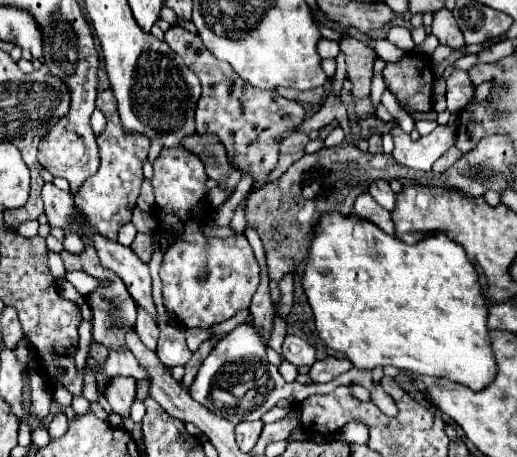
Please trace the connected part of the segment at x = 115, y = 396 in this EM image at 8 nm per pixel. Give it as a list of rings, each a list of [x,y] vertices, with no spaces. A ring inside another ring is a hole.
[[[113,377],[111,385],[107,387],[107,401],[111,405],[111,409],[119,415],[119,417],[129,417],[131,415],[131,405],[135,401],[137,395],[137,381],[131,379],[123,379],[123,377]]]

